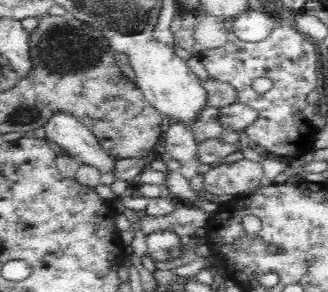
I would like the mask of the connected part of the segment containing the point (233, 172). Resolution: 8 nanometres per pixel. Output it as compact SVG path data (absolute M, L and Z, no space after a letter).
M241 157L232 163L213 166L205 173L203 186L212 195L236 198L257 187L263 179L263 165L259 160L250 161Z

